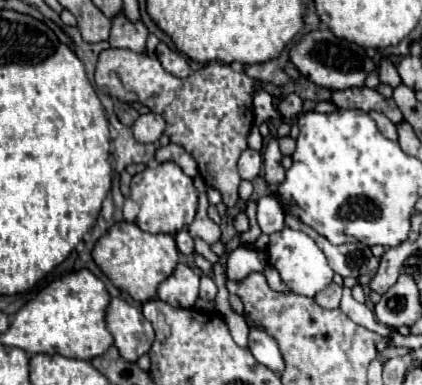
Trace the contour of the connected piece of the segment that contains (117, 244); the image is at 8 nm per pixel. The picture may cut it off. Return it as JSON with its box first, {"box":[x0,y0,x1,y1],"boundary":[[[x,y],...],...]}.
{"box":[91,222,179,302],"boundary":[[[115,222],[95,244],[91,252],[101,272],[119,288],[125,290],[135,302],[147,302],[157,296],[157,286],[175,270],[179,252],[171,234],[143,232],[135,222]]]}

